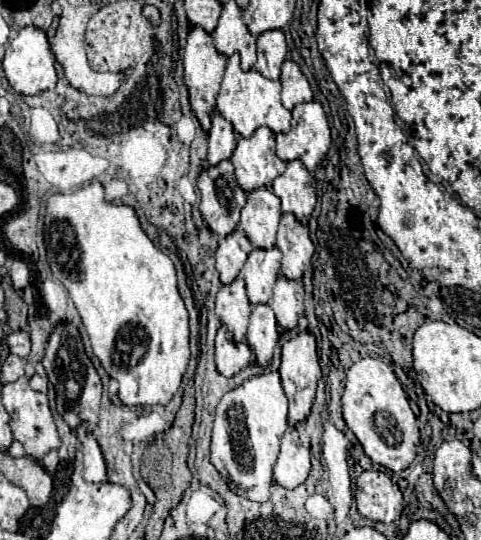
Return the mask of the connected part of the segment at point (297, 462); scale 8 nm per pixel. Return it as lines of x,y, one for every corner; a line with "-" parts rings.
288,429
282,437
280,457
274,465
274,481
284,489
302,485
310,473
310,451
298,441
296,429

